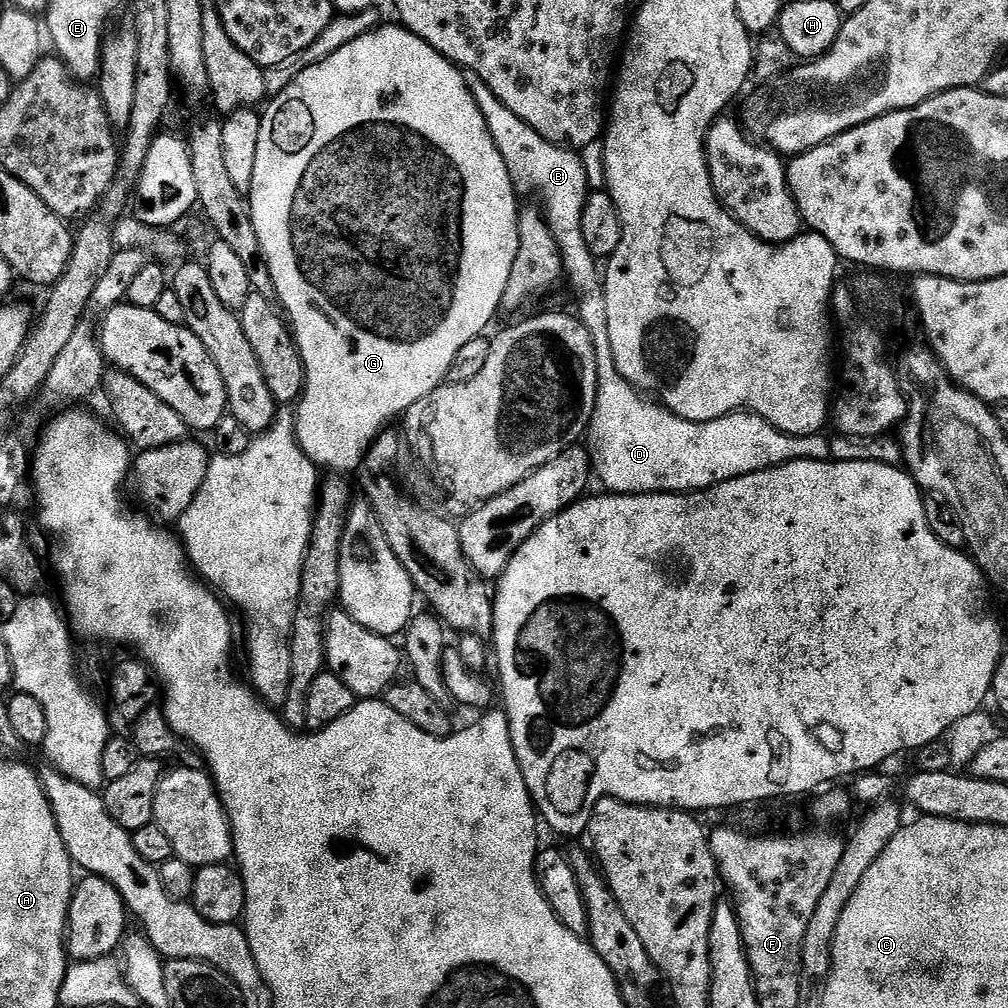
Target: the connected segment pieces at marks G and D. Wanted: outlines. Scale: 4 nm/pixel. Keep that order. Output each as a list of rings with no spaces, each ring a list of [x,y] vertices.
[[[381,26],[373,31],[362,34],[354,42],[342,46],[330,58],[319,60],[316,64],[309,64],[287,84],[281,92],[275,93],[267,101],[268,109],[263,109],[260,118],[260,133],[258,134],[258,158],[254,158],[254,178],[252,186],[247,193],[246,199],[252,214],[252,225],[258,234],[258,242],[262,246],[262,254],[268,263],[268,269],[272,275],[272,281],[276,287],[276,300],[279,307],[286,313],[290,321],[290,327],[296,337],[296,348],[300,352],[300,357],[304,363],[304,394],[302,399],[294,408],[294,427],[296,430],[296,440],[300,444],[302,451],[309,456],[313,464],[321,469],[332,468],[333,473],[349,474],[356,467],[365,463],[369,448],[376,443],[376,437],[385,431],[386,426],[392,419],[403,417],[414,402],[430,395],[435,388],[445,383],[450,365],[454,362],[454,357],[470,338],[478,338],[485,335],[489,330],[488,323],[500,312],[502,294],[506,294],[506,282],[510,279],[510,266],[514,266],[514,254],[518,254],[518,222],[520,221],[521,205],[516,204],[517,185],[514,177],[508,170],[508,163],[502,158],[494,138],[488,132],[488,127],[484,121],[484,116],[480,113],[480,107],[476,105],[476,99],[470,94],[470,90],[464,81],[464,73],[452,61],[446,59],[434,46],[427,44],[422,38],[418,38],[413,32],[408,31],[403,26],[387,28]]]
[[[608,349],[597,351],[596,378],[596,409],[588,425],[586,444],[590,449],[595,479],[600,479],[608,487],[605,489],[617,496],[643,492],[699,492],[739,476],[777,468],[792,460],[826,460],[833,455],[824,434],[791,436],[753,412],[731,412],[729,416],[701,424],[684,420],[626,382],[616,368],[613,352]]]

